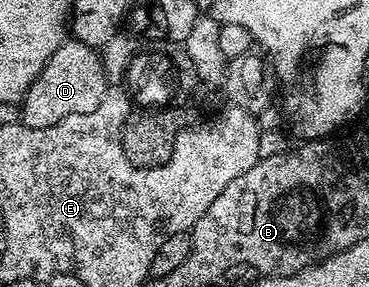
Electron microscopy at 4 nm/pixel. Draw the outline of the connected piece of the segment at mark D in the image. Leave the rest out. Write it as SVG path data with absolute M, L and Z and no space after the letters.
M74 38L64 39L53 58L41 70L41 74L29 86L21 101L21 123L30 128L44 128L61 122L73 114L89 114L97 110L108 90L103 73L103 57L98 51L85 46Z

